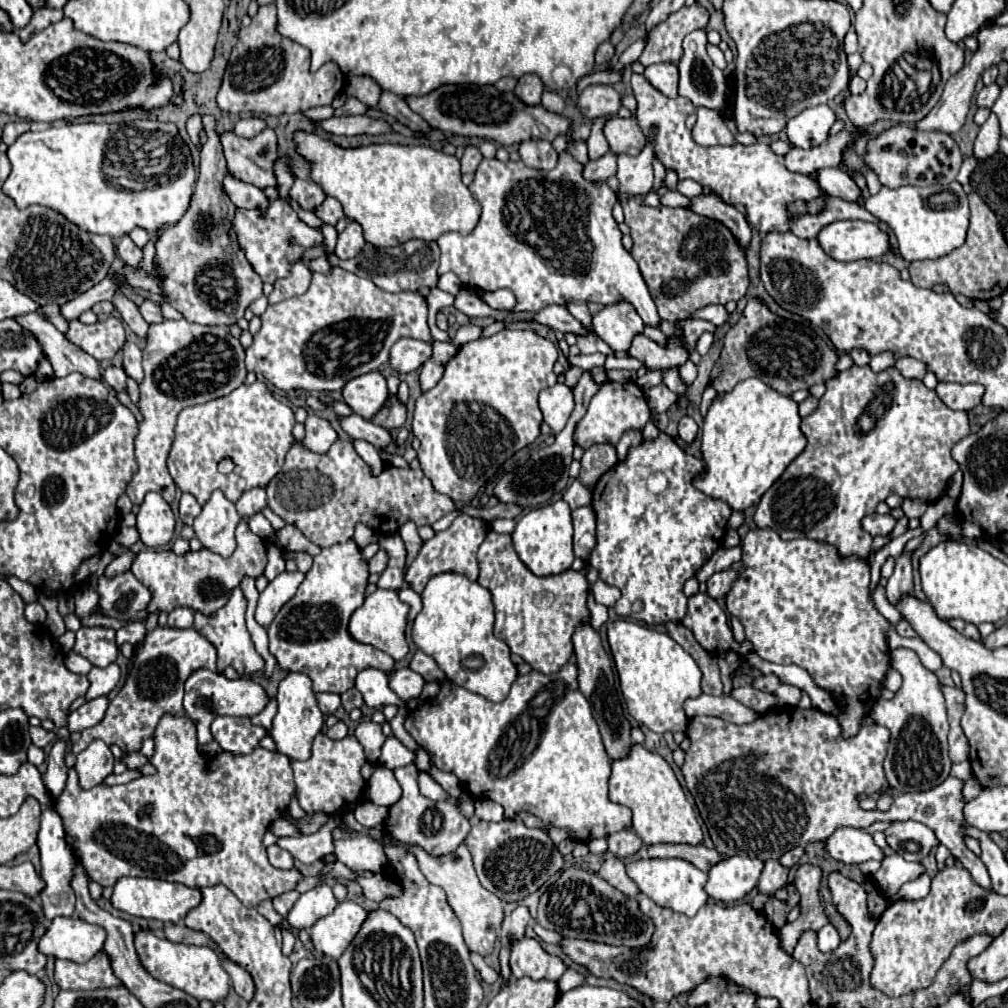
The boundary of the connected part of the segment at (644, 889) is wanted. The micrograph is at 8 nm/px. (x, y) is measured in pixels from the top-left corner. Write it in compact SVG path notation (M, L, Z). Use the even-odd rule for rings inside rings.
M635 859L627 861L625 869L643 895L651 897L657 905L669 907L687 917L693 917L709 899L703 889L707 883L707 875L683 859Z

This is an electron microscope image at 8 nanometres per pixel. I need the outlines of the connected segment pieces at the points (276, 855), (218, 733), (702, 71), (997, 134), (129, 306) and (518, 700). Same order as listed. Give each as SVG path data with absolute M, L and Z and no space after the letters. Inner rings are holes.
M271 845L267 847L267 855L269 855L269 863L277 869L291 869L293 867L293 857L289 851L283 851L279 845Z
M215 717L211 733L219 747L235 757L249 755L259 741L269 735L267 729L253 725L249 717Z
M691 31L683 41L683 59L679 63L679 95L691 99L695 107L723 109L725 77L705 55L707 33Z
M991 115L981 131L979 131L974 147L973 147L973 156L976 159L986 159L994 155L999 149L999 141L1001 139L1001 129L999 129L999 121L995 115Z
M117 287L117 291L115 291L115 295L113 295L113 305L115 305L115 309L119 311L119 315L121 315L121 319L125 321L125 325L129 325L129 329L131 331L135 331L139 337L145 337L147 335L147 321L143 321L143 317L141 317L141 313L139 313L139 309L137 309L137 305Z
M423 651L415 653L409 667L417 671L425 681L439 681L441 691L435 699L425 701L421 707L407 715L405 729L415 739L415 743L431 755L437 769L459 777L463 789L473 799L491 799L501 803L505 807L507 819L511 813L525 809L557 829L575 831L581 841L607 837L631 825L631 811L609 799L607 781L611 775L611 761L605 753L599 727L591 717L591 705L583 693L579 693L577 665L567 663L563 669L551 675L539 671L519 675L507 699L501 703L487 701L481 695L451 685L435 661Z

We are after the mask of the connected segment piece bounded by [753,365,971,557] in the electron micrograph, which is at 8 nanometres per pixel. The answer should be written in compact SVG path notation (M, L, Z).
M853 365L827 381L825 387L827 391L815 413L801 421L807 437L805 451L785 469L773 487L765 491L753 519L757 527L771 527L783 539L819 539L835 545L839 555L867 557L873 537L863 531L861 519L875 513L877 503L885 501L891 493L899 497L919 497L927 503L945 495L949 479L959 469L951 457L951 449L971 433L971 427L965 411L949 409L933 389L927 389L919 379L905 379L897 367L875 373L869 365Z

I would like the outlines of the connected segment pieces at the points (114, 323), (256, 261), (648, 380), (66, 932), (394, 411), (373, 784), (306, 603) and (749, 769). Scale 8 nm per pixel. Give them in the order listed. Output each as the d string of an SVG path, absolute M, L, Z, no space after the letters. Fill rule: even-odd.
M117 317L97 321L95 325L85 325L75 319L69 323L67 339L101 361L111 359L123 347L125 329Z
M281 157L275 163L275 175L277 175L277 183L279 183L279 191L281 197L279 201L271 201L271 209L267 211L267 215L261 215L259 211L247 211L247 209L237 209L235 213L235 221L233 221L233 229L239 237L239 245L245 251L247 259L251 261L253 269L261 275L263 281L273 283L277 277L285 277L289 273L289 267L301 257L301 253L313 245L321 245L323 235L319 229L313 229L309 225L305 225L297 213L287 205L287 191L293 185L293 171L287 163L285 157ZM289 239L293 239L295 243L289 245Z
M660 370L649 371L644 376L639 377L636 381L637 385L639 385L643 390L661 384L661 382L662 374Z
M55 917L39 941L39 951L57 959L87 963L105 943L105 929L83 919Z
M389 399L373 423L383 425L385 429L395 429L405 423L405 413L407 413L407 409L399 399Z
M377 767L375 773L371 775L371 779L367 781L365 797L371 803L383 805L383 807L391 807L393 803L397 803L401 797L401 787L399 787L393 771Z
M353 539L321 549L321 553L313 557L313 569L305 575L297 595L281 607L273 623L267 627L269 651L277 657L279 667L287 673L307 673L315 693L327 691L341 695L355 685L359 671L373 667L387 673L393 669L395 661L387 653L357 643L347 631L349 617L365 601L367 579L369 565L361 557L361 549Z
M775 707L759 715L749 725L733 725L719 717L693 717L687 727L687 737L691 741L691 747L685 753L685 763L681 767L681 773L709 829L715 849L725 857L733 857L737 853L737 855L747 855L751 859L755 855L761 861L769 859L779 861L779 857L789 849L805 847L807 843L813 841L823 841L823 837L829 837L837 827L865 829L877 821L893 823L893 821L915 819L933 829L939 843L945 845L963 863L963 867L981 887L991 889L991 879L983 861L965 845L967 833L963 829L963 813L961 813L965 783L961 779L947 777L935 789L913 795L909 793L899 795L895 797L895 801L887 811L879 809L865 811L859 807L857 795L879 793L883 787L887 787L887 779L883 773L883 759L889 743L887 727L883 727L883 733L863 733L861 729L857 737L851 737L851 793L855 795L847 793L847 787L843 785L843 761L847 761L847 747L843 745L847 745L847 741L839 737L839 723L833 715L827 715L815 707L809 709Z

